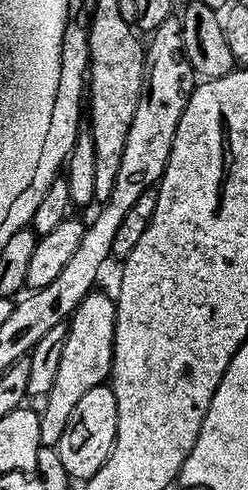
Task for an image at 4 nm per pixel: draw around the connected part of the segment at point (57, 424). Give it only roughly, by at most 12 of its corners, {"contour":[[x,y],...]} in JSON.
{"contour":[[86,295],[66,324],[40,408],[54,448],[83,394],[110,379],[115,297]]}

